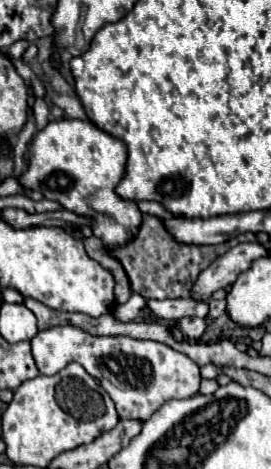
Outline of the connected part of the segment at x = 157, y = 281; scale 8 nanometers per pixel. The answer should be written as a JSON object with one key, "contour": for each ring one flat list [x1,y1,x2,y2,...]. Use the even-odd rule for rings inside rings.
{"contour":[[143,215,143,223,137,231,137,235,117,247,117,249,109,249,109,255,115,257,127,277,129,277,129,285,131,285,131,293,137,293,145,299,177,299,177,297,187,297,189,295,189,287,191,283,195,283,197,275,209,267,209,263,221,255,223,251,227,251,231,245,187,245,187,243,179,243,175,241,175,237,165,229,163,219,155,217,155,215]]}

